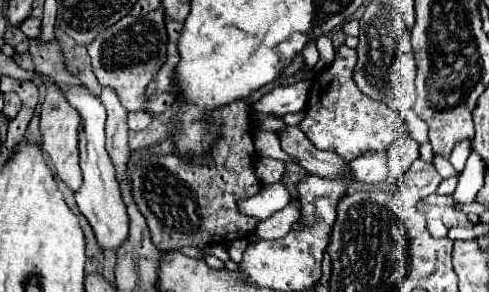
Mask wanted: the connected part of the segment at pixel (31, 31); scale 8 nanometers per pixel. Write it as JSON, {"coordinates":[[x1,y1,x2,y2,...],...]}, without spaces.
{"coordinates":[[28,17,22,25,20,25,20,29,26,33,26,37,30,37,30,39,38,39,40,37,40,33,42,33,42,21,40,19,34,19,34,17]]}

